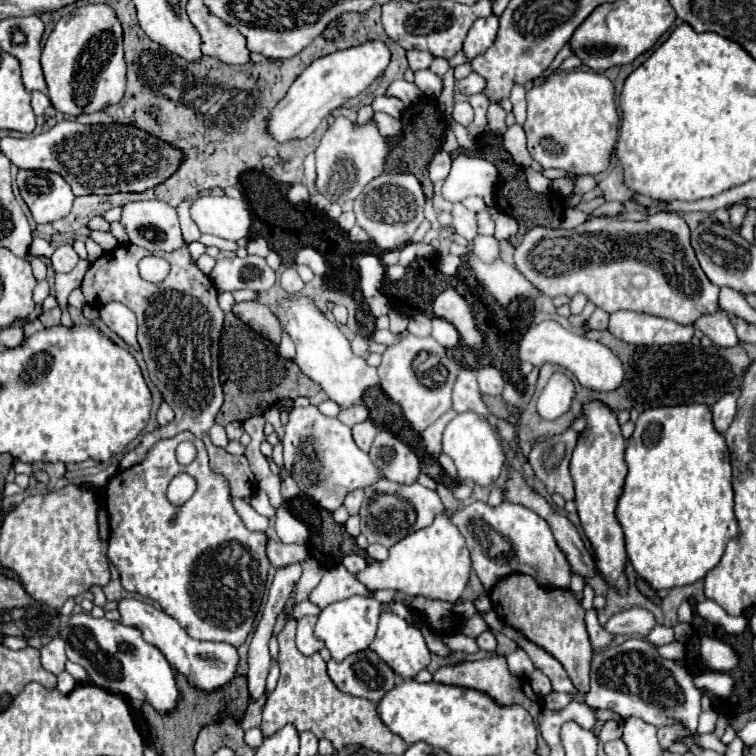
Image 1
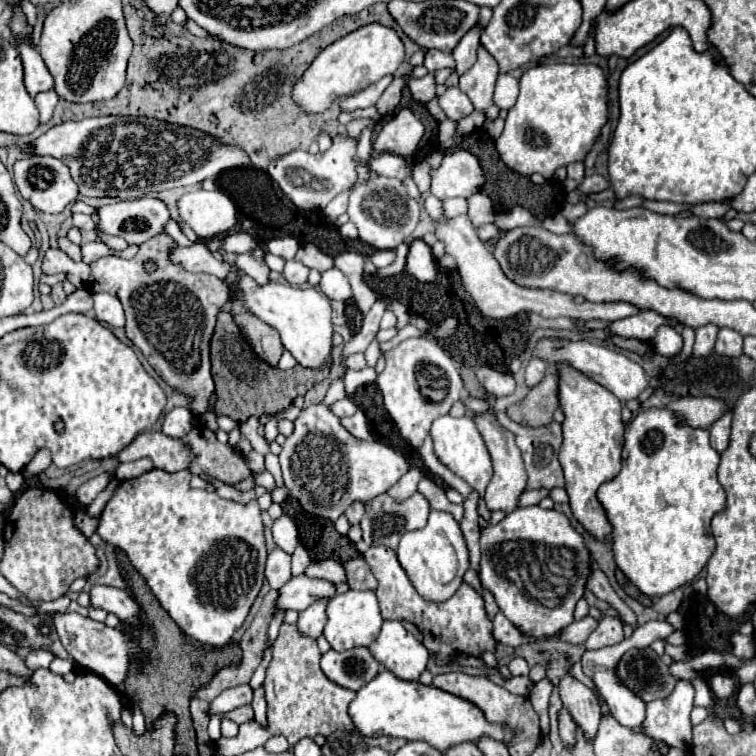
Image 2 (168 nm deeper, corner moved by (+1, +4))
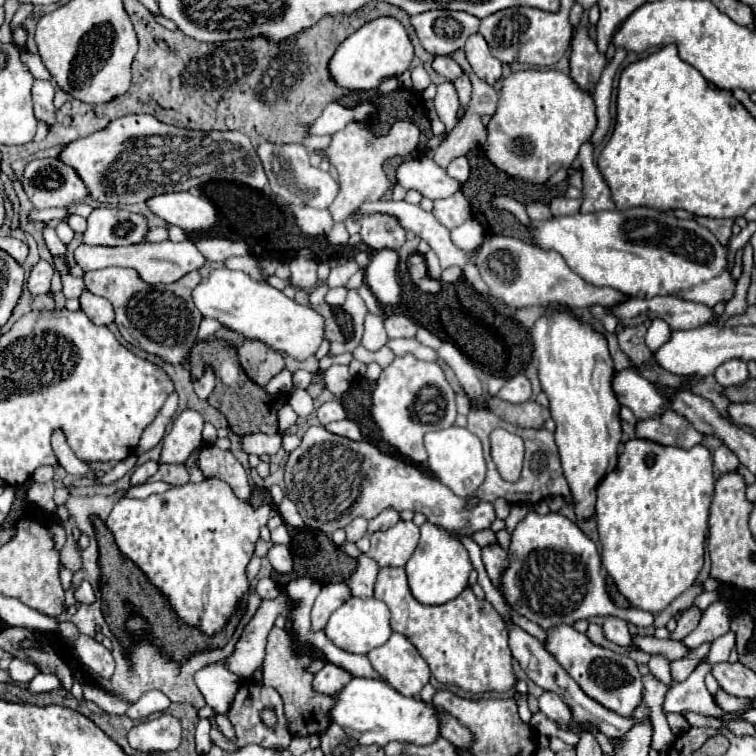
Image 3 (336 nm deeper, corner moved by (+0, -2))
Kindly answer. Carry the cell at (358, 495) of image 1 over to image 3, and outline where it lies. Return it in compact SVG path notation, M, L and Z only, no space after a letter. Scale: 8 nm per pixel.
M355 518L345 526L347 532L347 540L349 542L357 542L359 538L363 538L367 534L367 520L365 518Z

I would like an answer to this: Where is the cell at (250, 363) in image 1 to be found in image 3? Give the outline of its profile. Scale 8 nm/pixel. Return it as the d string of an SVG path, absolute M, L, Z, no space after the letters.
M199 340L197 346L191 350L191 376L201 378L205 372L205 366L211 366L217 376L217 386L209 396L209 404L217 408L229 422L229 428L233 434L249 434L249 432L265 432L265 434L277 434L277 414L281 406L287 404L287 394L269 394L259 384L251 382L247 378L245 370L239 366L237 350L225 342L225 340L211 340L203 342Z

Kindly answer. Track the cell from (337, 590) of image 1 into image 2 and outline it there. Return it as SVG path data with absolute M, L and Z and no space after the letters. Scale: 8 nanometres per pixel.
M304 574L292 576L280 590L276 598L276 612L278 610L296 610L302 612L306 610L314 600L322 596L334 596L334 584L328 580L318 580L318 578L308 578Z

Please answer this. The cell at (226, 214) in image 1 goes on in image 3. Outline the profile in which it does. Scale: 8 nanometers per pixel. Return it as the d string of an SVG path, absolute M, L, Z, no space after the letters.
M189 192L159 194L149 198L147 204L157 216L183 228L189 234L211 230L215 222L219 222L215 206L207 198L197 198Z

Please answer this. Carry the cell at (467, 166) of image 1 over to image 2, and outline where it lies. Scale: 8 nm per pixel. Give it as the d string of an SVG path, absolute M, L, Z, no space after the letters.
M468 150L446 152L442 164L430 170L430 178L430 192L440 200L454 196L468 198L484 184L482 168Z

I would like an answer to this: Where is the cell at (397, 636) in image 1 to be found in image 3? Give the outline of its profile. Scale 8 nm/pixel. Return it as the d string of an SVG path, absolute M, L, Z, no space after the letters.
M393 632L383 646L373 648L367 658L375 672L403 696L419 696L421 688L429 682L427 662L399 632Z

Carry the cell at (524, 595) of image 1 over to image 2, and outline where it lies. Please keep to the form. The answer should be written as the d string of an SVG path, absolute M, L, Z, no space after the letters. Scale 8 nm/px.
M564 674L560 680L560 696L564 708L570 712L576 726L584 732L584 738L592 742L596 738L600 716L602 716L594 692L586 688L582 682L578 682L572 674Z

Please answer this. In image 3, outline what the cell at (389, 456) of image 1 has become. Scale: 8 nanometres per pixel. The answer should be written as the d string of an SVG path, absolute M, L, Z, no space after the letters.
M383 510L379 514L379 520L369 520L369 534L375 532L375 530L387 530L389 526L393 526L395 522L399 522L399 512L397 510Z

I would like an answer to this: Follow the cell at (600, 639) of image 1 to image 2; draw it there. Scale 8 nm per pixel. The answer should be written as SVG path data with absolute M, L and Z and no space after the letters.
M604 616L598 624L598 628L588 636L586 640L586 650L598 650L604 646L612 646L624 640L624 630L622 630L622 622L614 616Z

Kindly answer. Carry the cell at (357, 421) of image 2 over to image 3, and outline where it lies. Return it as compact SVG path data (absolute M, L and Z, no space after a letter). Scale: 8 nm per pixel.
M339 420L339 422L331 422L331 424L327 424L325 428L327 428L329 432L333 432L333 434L337 434L337 436L345 436L345 438L349 438L349 440L357 440L357 442L361 442L361 440L363 440L361 430L359 430L357 422L353 422L353 420Z

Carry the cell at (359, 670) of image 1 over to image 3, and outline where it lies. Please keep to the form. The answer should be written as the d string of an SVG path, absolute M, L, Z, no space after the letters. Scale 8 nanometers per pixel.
M327 662L323 666L323 670L319 670L315 674L315 680L313 680L313 688L317 692L323 692L323 694L339 694L339 690L343 690L343 686L347 686L347 682L351 682L351 672L343 670L341 666L335 666L331 662Z

